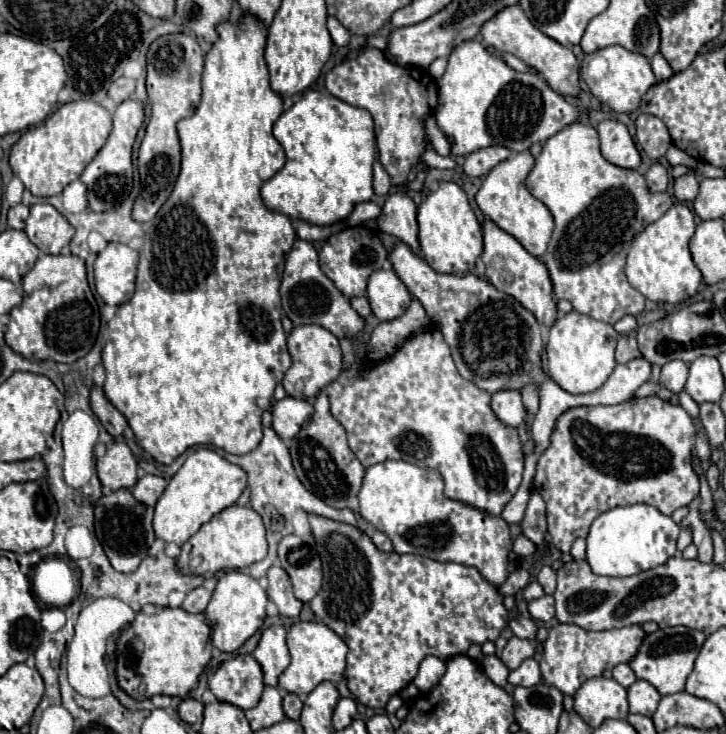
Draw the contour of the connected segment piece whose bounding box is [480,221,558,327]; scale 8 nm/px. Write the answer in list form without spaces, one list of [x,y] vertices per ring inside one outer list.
[[[486,221],[482,231],[484,231],[484,251],[482,251],[480,259],[486,265],[488,281],[496,289],[518,299],[528,311],[532,311],[536,315],[536,319],[540,323],[544,323],[546,327],[552,327],[554,319],[558,315],[558,307],[556,307],[554,289],[550,283],[550,275],[546,271],[546,265],[538,257],[530,255],[512,235],[508,235],[500,227],[496,227],[492,221]]]

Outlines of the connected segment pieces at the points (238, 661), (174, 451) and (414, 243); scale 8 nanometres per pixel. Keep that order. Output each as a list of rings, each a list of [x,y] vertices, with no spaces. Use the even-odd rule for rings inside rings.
[[[238,655],[224,661],[214,675],[210,675],[208,687],[218,701],[232,703],[246,711],[256,707],[262,695],[262,669],[252,655]]]
[[[244,15],[236,23],[220,23],[218,33],[220,39],[212,45],[204,61],[202,101],[192,117],[178,121],[178,137],[182,147],[180,175],[176,179],[172,195],[160,207],[158,215],[148,223],[148,231],[144,235],[144,247],[140,251],[136,291],[130,301],[118,307],[116,317],[110,323],[112,339],[102,349],[102,365],[106,369],[106,381],[104,381],[106,397],[126,417],[140,447],[148,455],[152,455],[156,463],[162,465],[170,465],[176,457],[180,457],[188,447],[194,445],[214,445],[234,455],[240,455],[242,449],[258,447],[258,443],[262,441],[262,413],[272,405],[274,389],[282,381],[284,373],[290,369],[290,353],[286,351],[286,333],[282,329],[280,283],[282,283],[284,259],[294,245],[296,231],[288,215],[266,209],[260,199],[260,187],[270,177],[274,177],[286,163],[284,149],[272,135],[272,125],[282,115],[282,97],[270,89],[270,75],[264,61],[266,27],[258,19]]]
[[[400,191],[390,193],[382,207],[382,215],[378,215],[376,219],[376,225],[378,225],[378,231],[394,235],[402,243],[406,243],[416,255],[420,255],[416,205],[408,195]]]

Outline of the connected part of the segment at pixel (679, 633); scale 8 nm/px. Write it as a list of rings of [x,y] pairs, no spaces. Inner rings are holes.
[[[680,625],[680,627],[658,629],[656,633],[650,633],[644,637],[638,653],[630,661],[630,667],[638,679],[652,683],[660,695],[680,693],[686,685],[690,671],[694,669],[694,659],[698,657],[698,651],[702,649],[704,641],[706,641],[706,635],[702,631],[696,631],[690,627]]]

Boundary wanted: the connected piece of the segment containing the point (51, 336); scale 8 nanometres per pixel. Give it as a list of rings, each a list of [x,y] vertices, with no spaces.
[[[40,255],[34,269],[28,275],[24,275],[22,287],[24,287],[24,301],[10,311],[10,323],[6,325],[6,343],[18,355],[22,355],[26,359],[34,359],[34,361],[52,359],[56,363],[74,363],[74,361],[82,359],[84,355],[88,355],[88,351],[92,349],[96,335],[98,335],[100,317],[98,317],[96,299],[88,287],[84,259],[80,259],[76,255],[68,255],[68,257]]]

